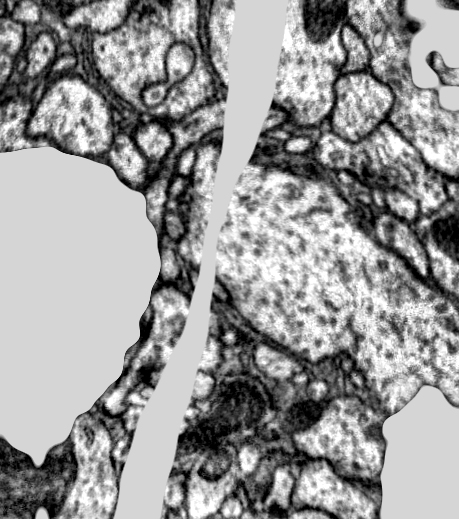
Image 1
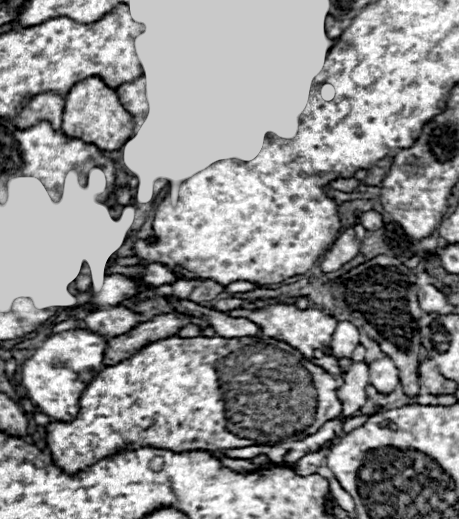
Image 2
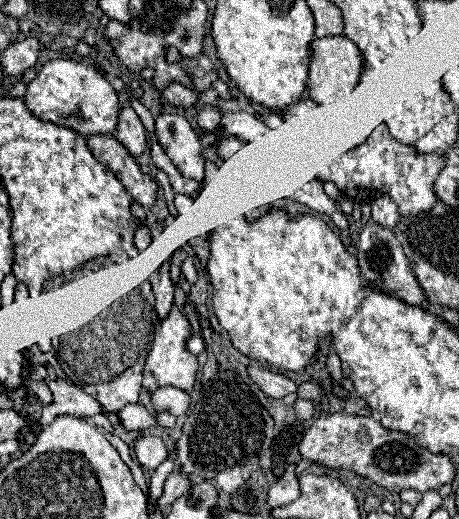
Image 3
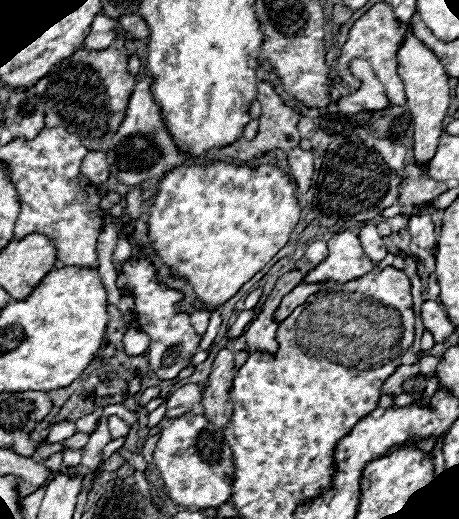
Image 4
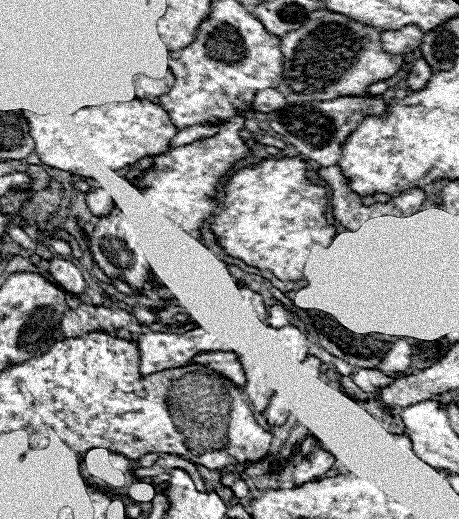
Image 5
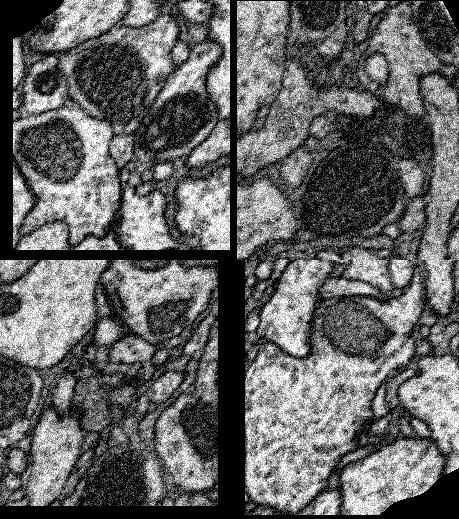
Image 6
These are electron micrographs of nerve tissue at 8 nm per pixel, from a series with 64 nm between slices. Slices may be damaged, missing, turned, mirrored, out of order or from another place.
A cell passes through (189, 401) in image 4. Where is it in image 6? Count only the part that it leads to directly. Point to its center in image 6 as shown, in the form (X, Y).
(161, 388)

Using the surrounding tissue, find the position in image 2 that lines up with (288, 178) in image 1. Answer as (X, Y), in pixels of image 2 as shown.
(161, 199)

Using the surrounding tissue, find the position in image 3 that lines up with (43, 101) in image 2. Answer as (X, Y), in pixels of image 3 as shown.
(336, 16)

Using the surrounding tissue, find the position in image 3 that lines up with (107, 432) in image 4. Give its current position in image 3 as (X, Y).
(144, 34)

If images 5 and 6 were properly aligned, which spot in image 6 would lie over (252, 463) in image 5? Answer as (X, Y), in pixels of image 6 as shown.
(426, 310)

